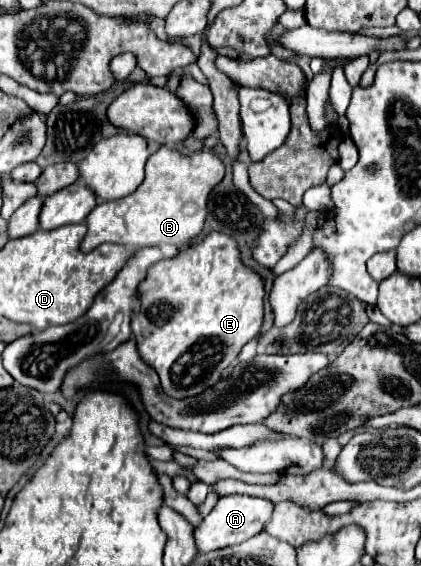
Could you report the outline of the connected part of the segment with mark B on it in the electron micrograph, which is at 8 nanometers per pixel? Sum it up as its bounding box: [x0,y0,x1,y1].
[80,146,224,258]

